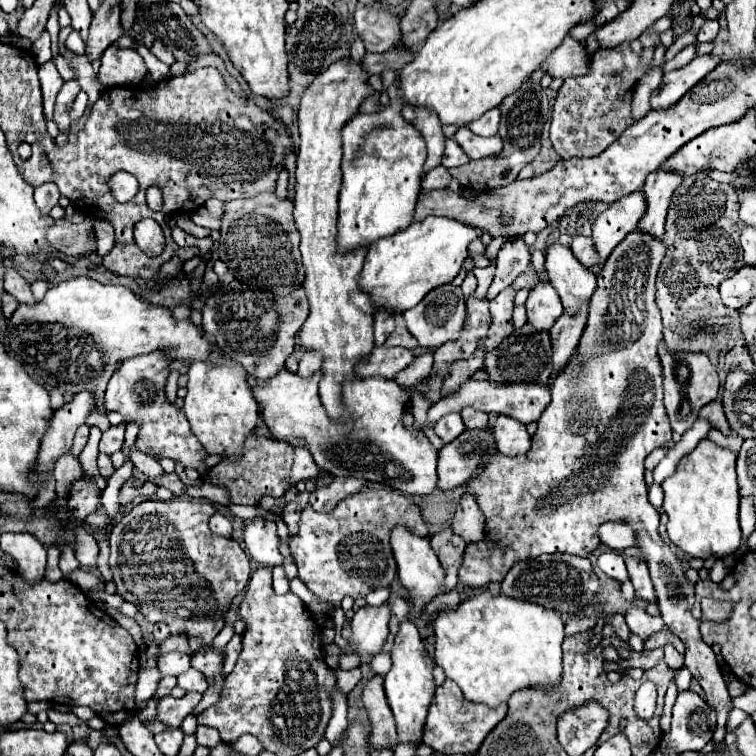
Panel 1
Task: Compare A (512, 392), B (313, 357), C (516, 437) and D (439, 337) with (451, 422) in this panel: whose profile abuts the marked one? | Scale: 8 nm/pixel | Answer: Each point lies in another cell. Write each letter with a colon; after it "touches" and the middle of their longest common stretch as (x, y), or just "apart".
A: touches (446, 415)
B: apart
C: apart
D: apart

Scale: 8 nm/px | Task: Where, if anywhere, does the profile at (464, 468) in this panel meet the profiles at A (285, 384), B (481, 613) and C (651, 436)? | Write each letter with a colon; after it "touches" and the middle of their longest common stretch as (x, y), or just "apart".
A: touches (436, 470)
B: apart
C: touches (471, 476)

